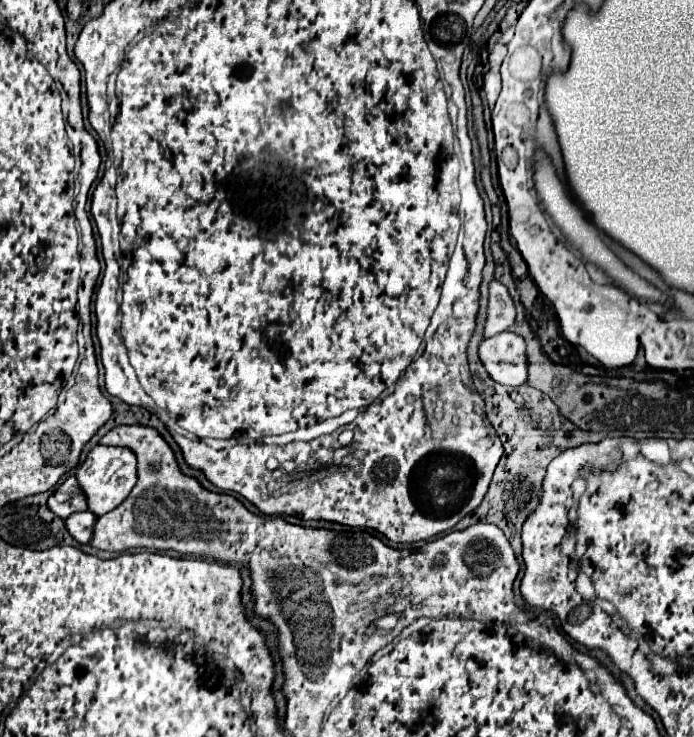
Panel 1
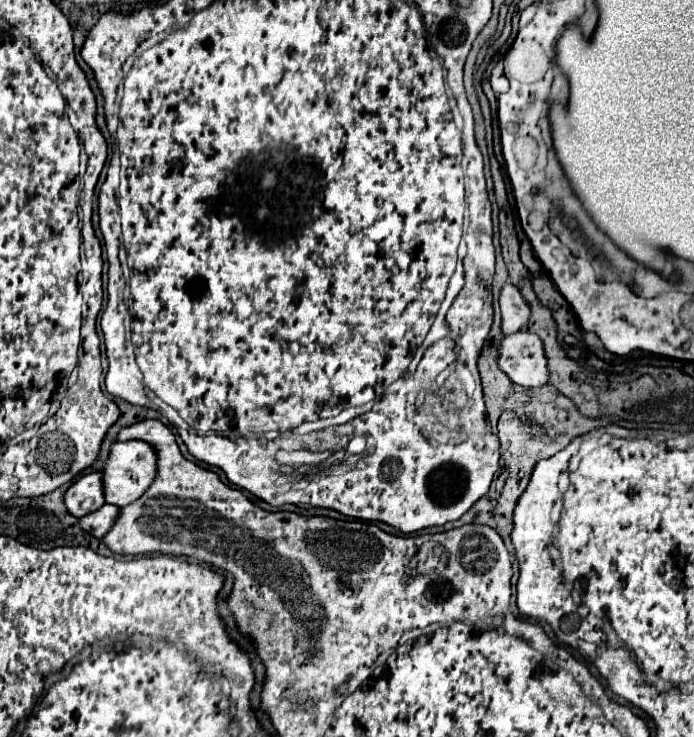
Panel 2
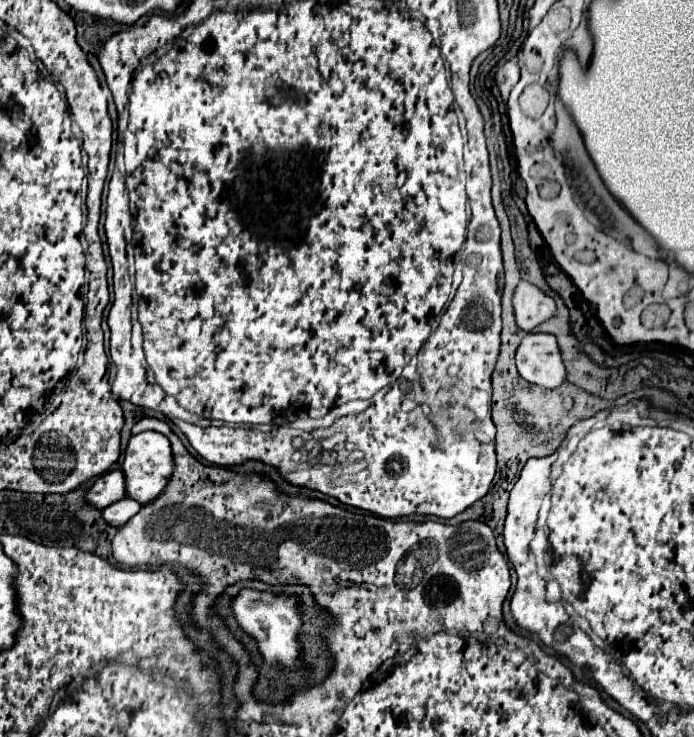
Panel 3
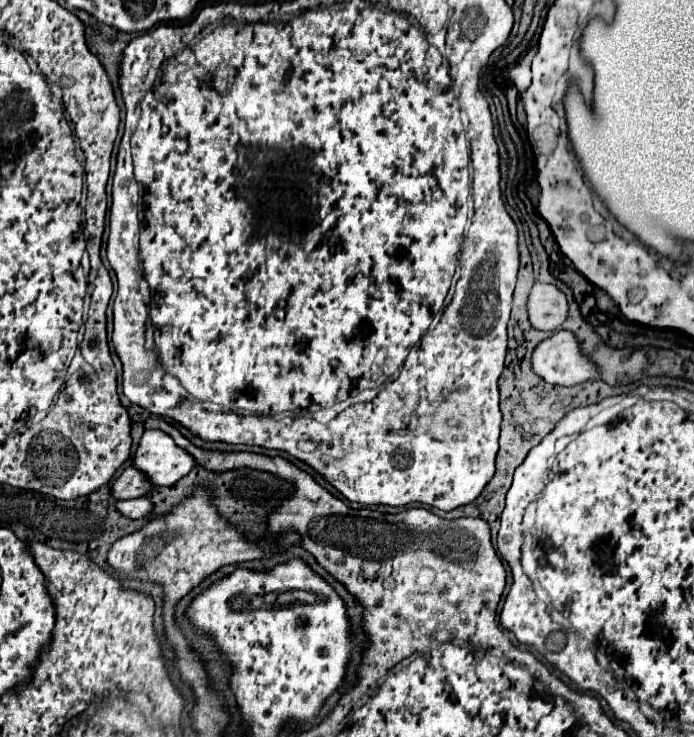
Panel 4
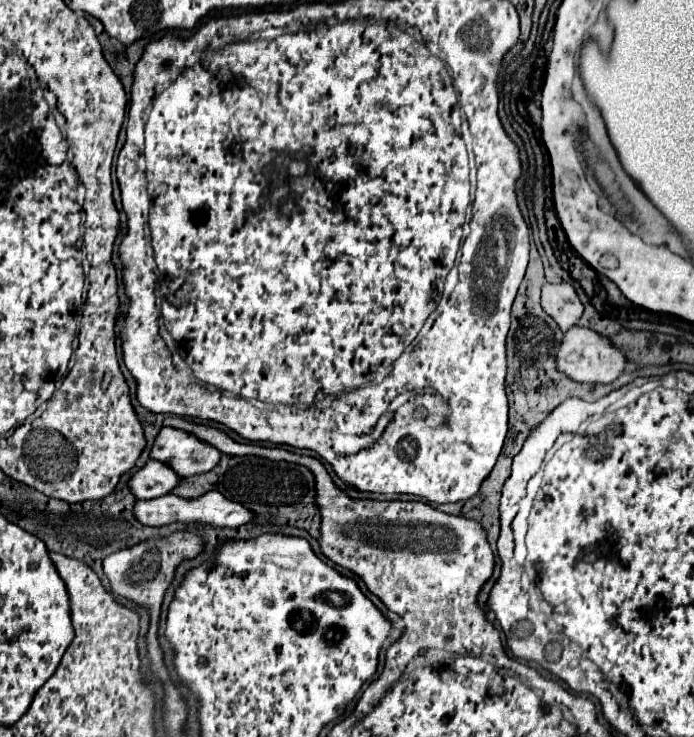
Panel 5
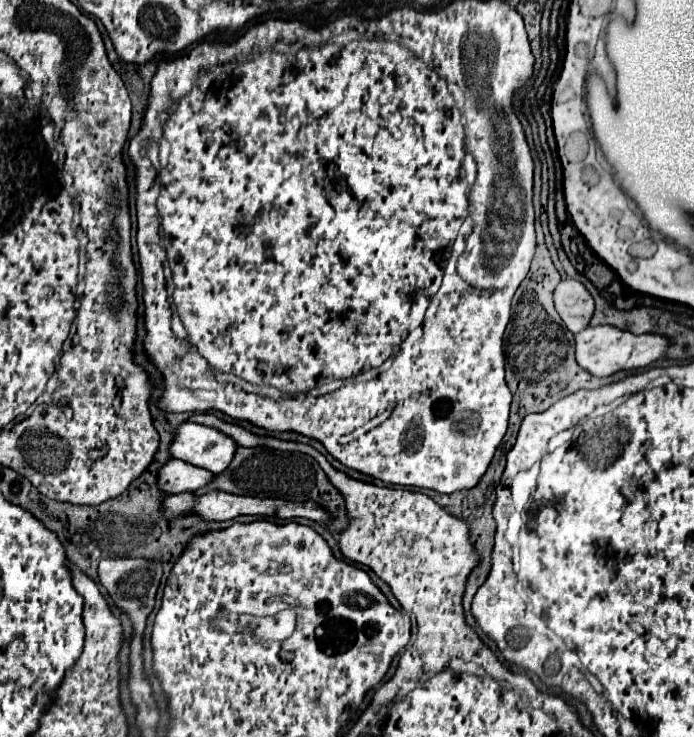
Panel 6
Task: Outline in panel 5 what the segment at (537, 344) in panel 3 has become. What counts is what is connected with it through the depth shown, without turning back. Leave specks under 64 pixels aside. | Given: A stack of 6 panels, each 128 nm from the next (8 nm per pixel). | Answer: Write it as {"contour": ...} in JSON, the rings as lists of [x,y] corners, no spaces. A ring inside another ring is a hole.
{"contour":[[[576,326],[576,328],[570,328],[568,334],[564,336],[564,342],[556,352],[556,362],[558,362],[558,370],[566,372],[576,382],[612,384],[624,372],[628,358],[624,354],[624,350],[614,346],[608,336],[592,332],[590,328]]]}

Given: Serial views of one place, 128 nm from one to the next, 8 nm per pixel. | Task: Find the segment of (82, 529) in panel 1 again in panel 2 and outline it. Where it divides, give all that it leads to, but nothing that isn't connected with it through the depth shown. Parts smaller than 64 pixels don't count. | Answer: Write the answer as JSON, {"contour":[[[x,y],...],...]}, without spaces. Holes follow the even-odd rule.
{"contour":[[[104,504],[104,508],[100,508],[100,510],[96,510],[96,512],[88,514],[88,516],[84,516],[84,518],[80,518],[82,528],[84,528],[86,532],[92,532],[92,536],[102,538],[102,536],[106,536],[106,532],[108,532],[108,530],[114,526],[114,522],[118,520],[120,510],[122,510],[120,506]]]}

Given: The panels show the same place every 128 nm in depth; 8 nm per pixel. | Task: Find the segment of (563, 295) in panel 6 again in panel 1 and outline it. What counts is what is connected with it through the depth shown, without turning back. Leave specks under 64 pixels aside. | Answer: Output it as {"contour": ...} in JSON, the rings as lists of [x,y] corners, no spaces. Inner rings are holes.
{"contour":[[[492,280],[490,284],[490,300],[488,300],[488,322],[484,328],[484,336],[496,336],[504,330],[508,330],[516,320],[516,306],[512,296],[508,294],[508,288],[498,282]]]}

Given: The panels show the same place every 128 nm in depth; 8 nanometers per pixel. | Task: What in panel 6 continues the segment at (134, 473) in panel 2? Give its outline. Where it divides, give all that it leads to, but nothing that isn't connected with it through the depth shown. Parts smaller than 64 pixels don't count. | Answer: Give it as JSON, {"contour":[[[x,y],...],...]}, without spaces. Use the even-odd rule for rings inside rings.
{"contour":[[[186,422],[178,428],[176,440],[172,442],[172,458],[180,458],[188,464],[220,474],[232,462],[236,448],[238,444],[234,438],[224,436],[220,430]]]}

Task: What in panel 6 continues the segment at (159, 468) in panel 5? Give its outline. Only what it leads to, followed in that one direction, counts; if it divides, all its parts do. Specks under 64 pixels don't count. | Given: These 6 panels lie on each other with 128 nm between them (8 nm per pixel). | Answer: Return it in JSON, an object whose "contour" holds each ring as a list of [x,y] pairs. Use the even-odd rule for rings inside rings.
{"contour":[[[168,460],[168,464],[160,470],[158,484],[168,494],[180,494],[180,492],[196,492],[198,488],[204,488],[212,484],[216,474],[192,466],[182,460]]]}

